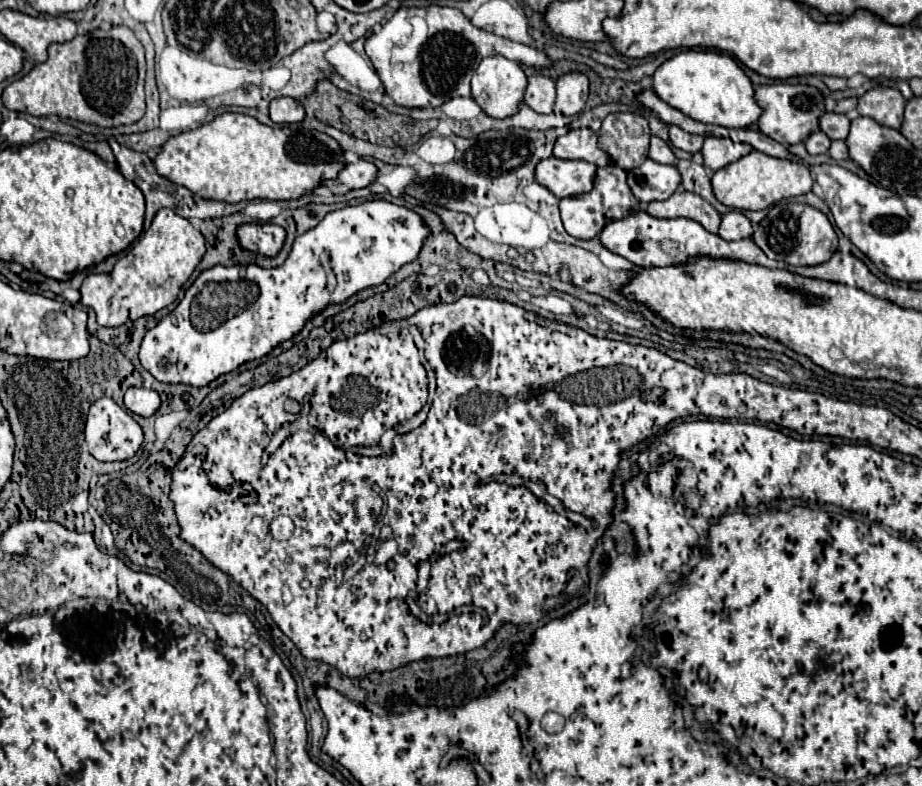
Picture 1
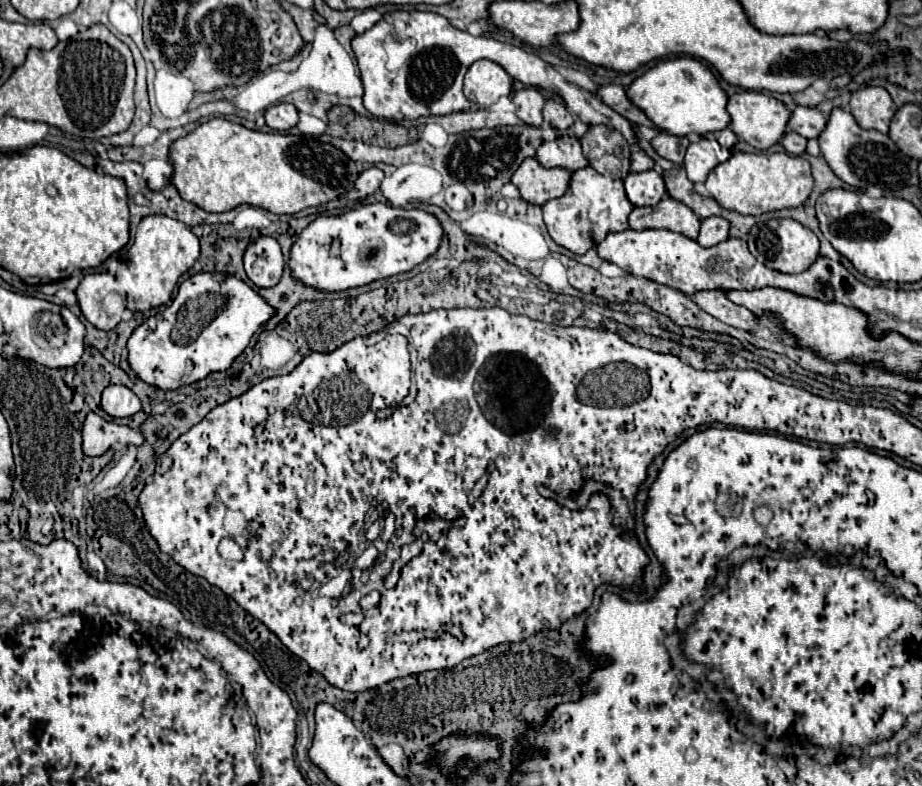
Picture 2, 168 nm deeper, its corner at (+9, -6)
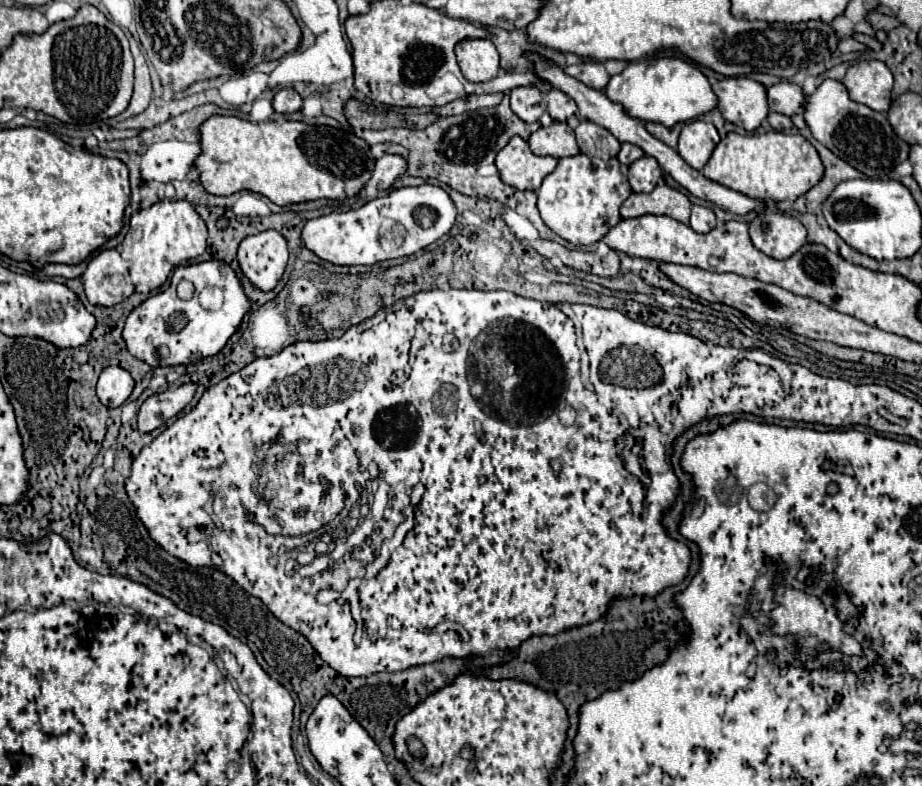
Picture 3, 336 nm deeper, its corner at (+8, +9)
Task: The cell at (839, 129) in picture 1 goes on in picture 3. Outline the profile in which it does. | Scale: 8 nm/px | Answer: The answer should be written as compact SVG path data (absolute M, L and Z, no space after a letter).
M778 82L768 86L766 98L768 98L768 108L772 112L780 112L786 116L802 112L802 104L806 102L802 88L792 82Z

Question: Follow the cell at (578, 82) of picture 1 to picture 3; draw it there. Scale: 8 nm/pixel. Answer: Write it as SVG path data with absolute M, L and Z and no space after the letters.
M552 88L546 96L544 96L544 100L546 100L546 112L552 116L552 120L556 120L556 122L566 122L570 116L574 116L576 114L576 102L570 98L570 96L566 96L562 90L556 90L556 88Z

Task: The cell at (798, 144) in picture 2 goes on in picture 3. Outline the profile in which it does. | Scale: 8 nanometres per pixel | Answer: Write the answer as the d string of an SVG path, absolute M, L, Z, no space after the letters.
M770 112L768 114L768 124L774 128L774 130L792 130L792 120L790 116L784 116L784 114L778 114L778 112Z

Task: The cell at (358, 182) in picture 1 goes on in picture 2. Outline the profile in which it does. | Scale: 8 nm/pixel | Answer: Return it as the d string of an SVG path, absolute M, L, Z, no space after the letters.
M371 167L371 169L365 169L359 173L357 181L355 181L355 193L357 193L357 199L363 199L367 195L373 195L377 189L379 189L379 183L383 179L383 171L377 169L377 167Z

